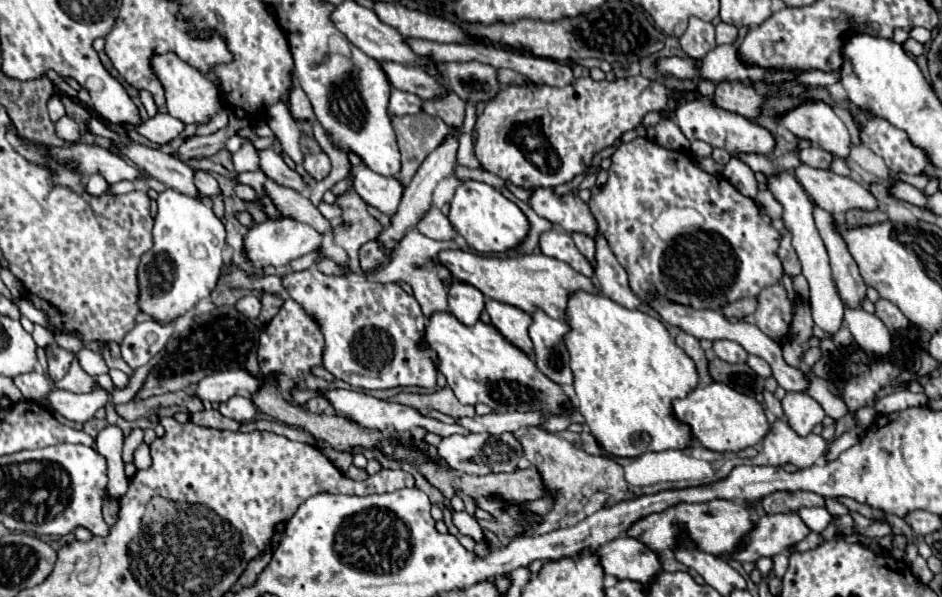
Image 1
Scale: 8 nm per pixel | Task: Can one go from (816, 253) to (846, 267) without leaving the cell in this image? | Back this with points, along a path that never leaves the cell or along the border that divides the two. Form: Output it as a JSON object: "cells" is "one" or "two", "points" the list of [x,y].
{"cells":"two","points":[[813,203],[816,228],[828,251],[833,281],[835,281],[837,289]]}

